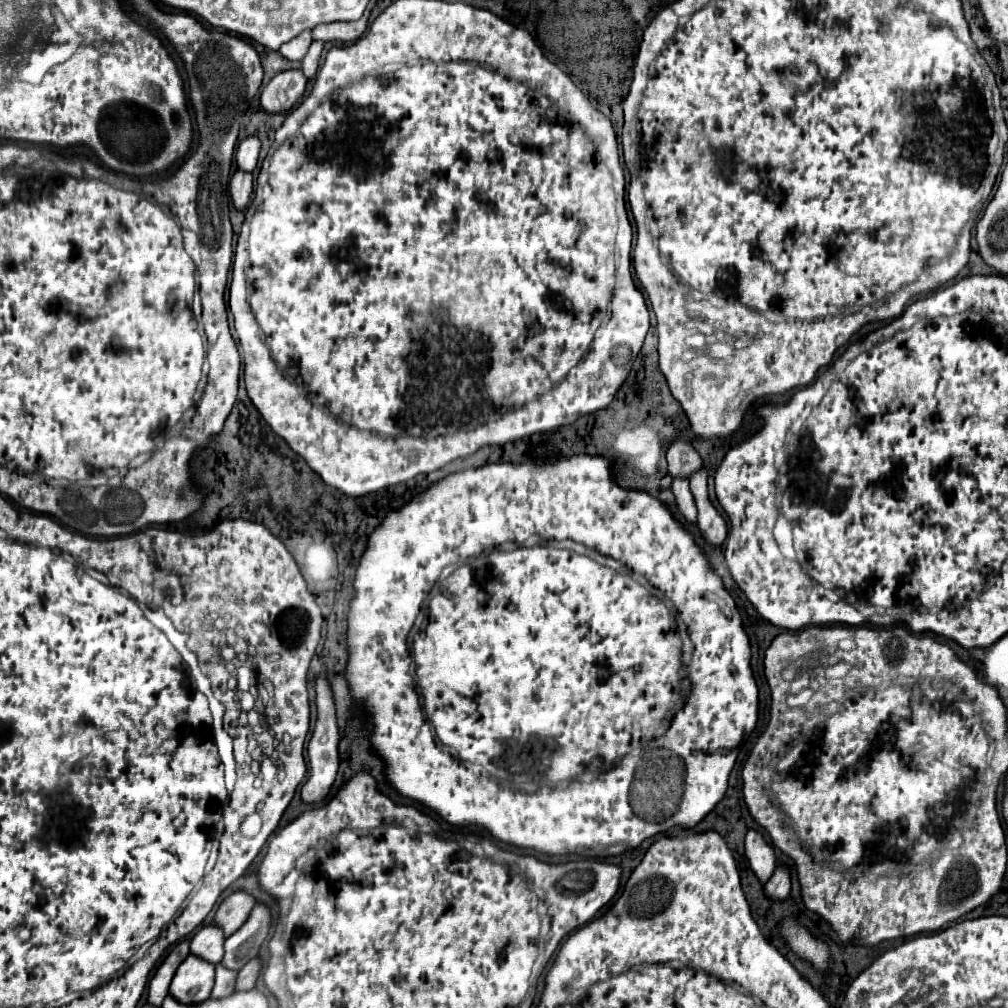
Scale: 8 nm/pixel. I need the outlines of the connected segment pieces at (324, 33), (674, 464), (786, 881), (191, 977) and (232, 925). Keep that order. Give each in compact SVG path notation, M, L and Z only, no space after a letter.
M367 9L363 13L363 17L359 21L351 21L351 23L327 23L327 25L319 25L311 31L313 41L341 41L341 43L353 43L357 41L365 29L367 29L367 19L369 19L371 9Z
M677 439L667 451L667 469L673 479L689 479L695 471L701 469L701 457L691 443Z
M779 865L773 873L773 877L765 883L765 897L771 901L785 901L791 891L791 879L787 867Z
M187 957L169 987L169 995L183 1005L195 1005L211 995L211 983L215 981L215 967L211 963L199 963L199 959Z
M237 891L233 895L229 895L217 909L215 913L215 925L219 929L223 929L225 937L233 935L249 917L251 909L255 905L255 899L243 891Z

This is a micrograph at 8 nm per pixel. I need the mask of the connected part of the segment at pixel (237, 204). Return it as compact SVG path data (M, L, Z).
M237 171L231 177L231 183L229 183L229 195L231 195L233 207L237 211L245 211L245 207L247 207L247 203L251 199L251 191L253 191L253 177L251 177L251 173Z

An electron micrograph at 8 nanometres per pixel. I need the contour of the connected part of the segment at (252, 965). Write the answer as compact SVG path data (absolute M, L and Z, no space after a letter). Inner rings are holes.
M251 959L243 969L239 969L237 981L235 981L235 991L249 991L255 987L257 977L259 977L259 967L261 961L259 959Z

